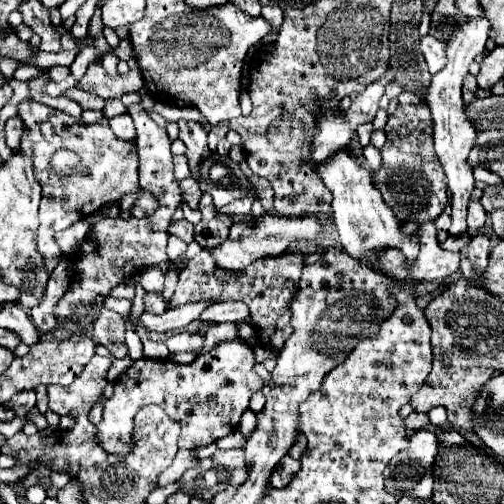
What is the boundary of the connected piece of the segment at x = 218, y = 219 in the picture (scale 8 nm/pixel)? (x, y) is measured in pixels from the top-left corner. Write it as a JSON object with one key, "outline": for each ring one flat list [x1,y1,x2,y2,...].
{"outline":[[209,195,201,197,199,211,201,211,203,219,195,225,195,241,201,247,221,245,221,241,225,241,225,237,229,233,229,225,233,225,233,219,229,215,217,213]]}

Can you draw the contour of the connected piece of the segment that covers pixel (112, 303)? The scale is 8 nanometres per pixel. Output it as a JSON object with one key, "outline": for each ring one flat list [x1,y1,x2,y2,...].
{"outline":[[110,296,105,299,104,306,119,313,124,318,129,318,132,307,132,301,128,299,115,299]]}

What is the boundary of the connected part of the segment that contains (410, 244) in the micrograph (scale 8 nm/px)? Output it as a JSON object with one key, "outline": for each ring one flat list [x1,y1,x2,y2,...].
{"outline":[[337,151,329,157,329,163,319,167,319,175,325,187,333,193,333,213,335,213,335,227,339,231,343,249,355,259,365,253,365,249,387,249,397,247,401,249,409,261,417,257,417,237,411,233,401,231,401,223,393,217,393,211,385,205,381,193,375,189,371,171,359,167,353,157,345,151]]}

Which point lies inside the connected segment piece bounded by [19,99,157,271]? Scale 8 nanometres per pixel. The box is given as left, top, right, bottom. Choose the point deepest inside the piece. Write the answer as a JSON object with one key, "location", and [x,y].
{"location":[81,167]}

